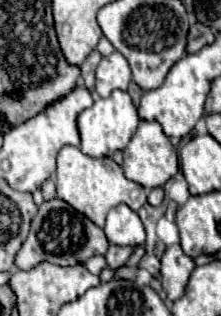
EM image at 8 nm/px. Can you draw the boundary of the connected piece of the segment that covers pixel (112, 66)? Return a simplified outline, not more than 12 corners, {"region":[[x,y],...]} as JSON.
{"region":[[120,52],[104,56],[96,70],[96,94],[128,90],[130,66]]}

